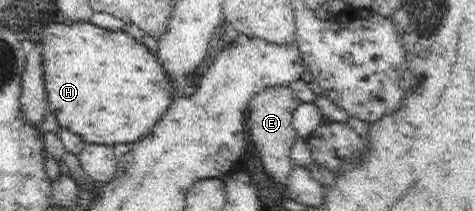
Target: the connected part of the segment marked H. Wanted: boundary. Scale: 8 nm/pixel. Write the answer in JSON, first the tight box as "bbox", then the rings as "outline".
{"bbox":[39,22,171,145],"outline":[[[90,22],[55,23],[39,33],[39,41],[47,63],[43,75],[47,107],[53,115],[57,115],[57,125],[61,130],[71,131],[87,145],[137,141],[149,134],[157,119],[167,111],[171,103],[171,87],[165,83],[161,67],[157,67],[156,56],[147,51],[145,44],[137,42],[126,32],[107,31]]]}

